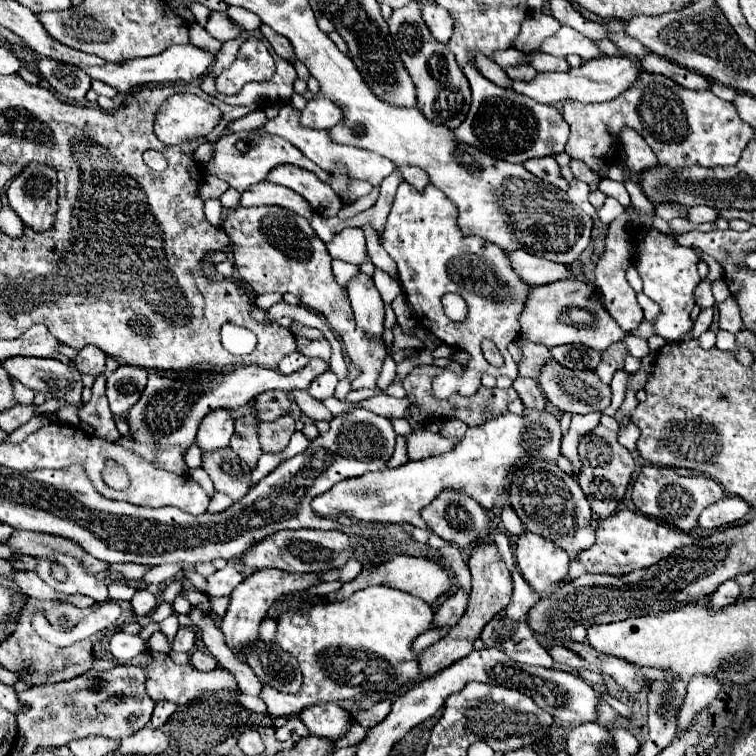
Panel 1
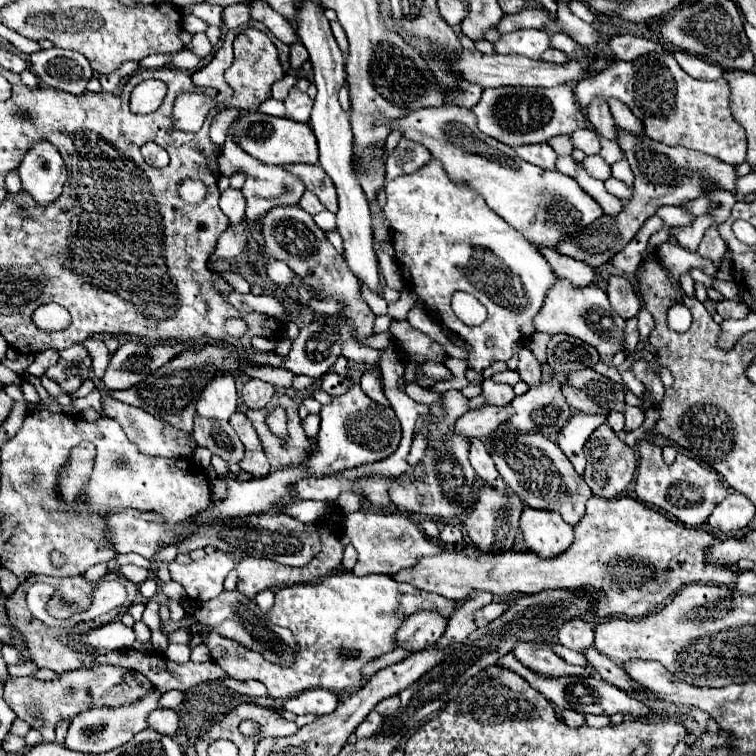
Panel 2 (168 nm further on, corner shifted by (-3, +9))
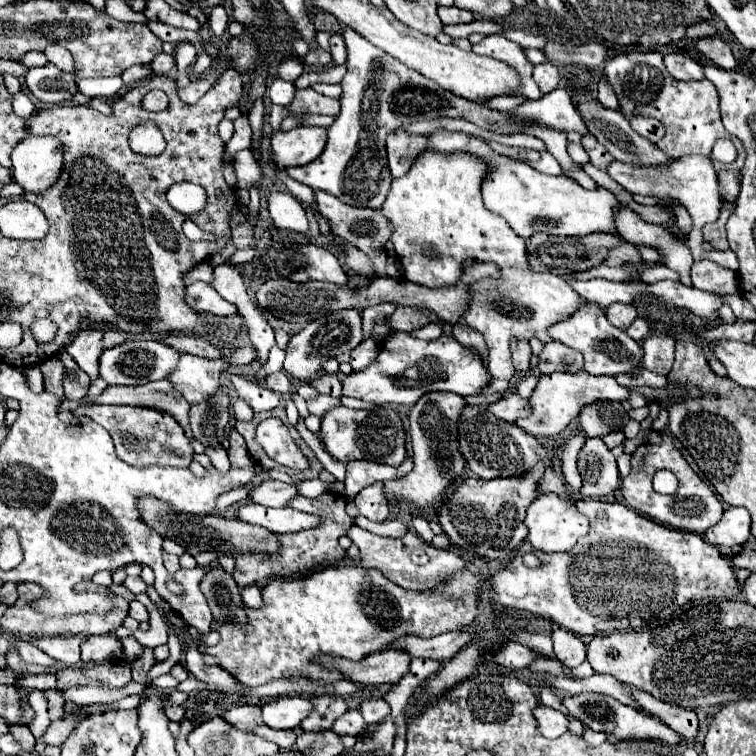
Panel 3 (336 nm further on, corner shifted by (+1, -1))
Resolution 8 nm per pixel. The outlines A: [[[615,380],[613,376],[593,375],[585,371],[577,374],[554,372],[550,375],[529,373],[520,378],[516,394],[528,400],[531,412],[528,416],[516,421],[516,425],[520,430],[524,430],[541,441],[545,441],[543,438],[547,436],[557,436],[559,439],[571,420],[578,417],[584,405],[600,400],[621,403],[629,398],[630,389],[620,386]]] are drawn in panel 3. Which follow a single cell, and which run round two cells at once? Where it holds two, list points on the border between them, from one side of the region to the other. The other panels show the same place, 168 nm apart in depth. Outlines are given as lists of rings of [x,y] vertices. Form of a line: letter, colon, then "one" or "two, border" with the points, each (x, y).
A: two, border (539, 374), (538, 381), (528, 399)

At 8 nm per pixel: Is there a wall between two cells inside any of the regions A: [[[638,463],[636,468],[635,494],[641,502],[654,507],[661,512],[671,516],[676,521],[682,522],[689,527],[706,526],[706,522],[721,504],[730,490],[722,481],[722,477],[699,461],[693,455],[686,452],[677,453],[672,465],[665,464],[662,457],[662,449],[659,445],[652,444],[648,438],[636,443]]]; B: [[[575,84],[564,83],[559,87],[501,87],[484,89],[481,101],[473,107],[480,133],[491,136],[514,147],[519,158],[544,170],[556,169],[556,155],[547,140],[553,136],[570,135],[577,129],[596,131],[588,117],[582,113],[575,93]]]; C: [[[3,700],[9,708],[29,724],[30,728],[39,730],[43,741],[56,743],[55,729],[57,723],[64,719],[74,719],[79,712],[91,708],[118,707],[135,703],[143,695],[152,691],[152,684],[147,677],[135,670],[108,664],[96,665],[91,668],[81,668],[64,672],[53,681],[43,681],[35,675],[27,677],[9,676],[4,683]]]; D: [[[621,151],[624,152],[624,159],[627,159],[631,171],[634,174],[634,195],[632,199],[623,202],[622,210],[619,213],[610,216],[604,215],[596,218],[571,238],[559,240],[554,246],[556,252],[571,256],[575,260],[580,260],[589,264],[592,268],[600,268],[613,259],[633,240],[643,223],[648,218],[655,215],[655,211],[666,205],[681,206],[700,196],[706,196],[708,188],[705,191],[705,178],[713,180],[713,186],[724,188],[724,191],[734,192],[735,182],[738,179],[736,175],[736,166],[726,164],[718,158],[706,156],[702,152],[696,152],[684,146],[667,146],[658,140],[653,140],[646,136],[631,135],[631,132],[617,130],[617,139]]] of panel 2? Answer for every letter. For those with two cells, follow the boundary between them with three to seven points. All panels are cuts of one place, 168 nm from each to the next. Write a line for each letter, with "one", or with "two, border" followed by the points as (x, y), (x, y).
A: one
B: two, border (546, 143), (540, 141), (514, 147)
C: one
D: one

